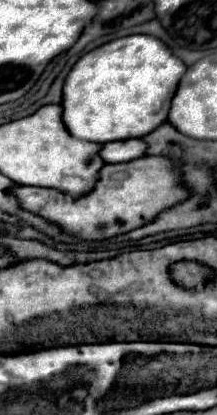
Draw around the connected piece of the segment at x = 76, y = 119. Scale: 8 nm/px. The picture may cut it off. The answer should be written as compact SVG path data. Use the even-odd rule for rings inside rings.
M134 34L112 40L74 64L64 82L62 120L70 134L98 144L142 138L166 122L170 98L186 70L188 66L156 36Z

